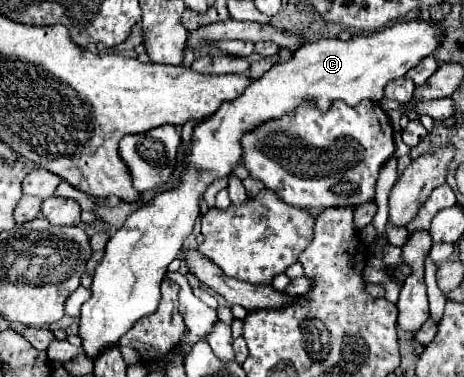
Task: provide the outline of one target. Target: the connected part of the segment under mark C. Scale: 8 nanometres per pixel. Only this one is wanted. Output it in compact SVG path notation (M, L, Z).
M409 20L373 34L357 34L347 42L335 38L303 44L291 60L275 64L237 100L223 104L217 114L195 124L183 180L173 190L159 194L153 204L133 212L123 228L119 228L107 242L105 256L97 264L93 276L91 298L81 306L79 316L79 338L83 340L85 356L95 360L101 352L117 346L119 338L127 334L139 318L157 310L161 280L167 274L169 262L179 256L185 238L199 218L199 200L211 182L229 176L241 162L239 140L245 130L259 126L269 118L281 118L283 114L293 112L303 100L317 102L321 110L327 110L333 100L343 100L349 106L357 106L363 98L379 102L387 82L405 76L407 70L441 46L441 32L443 30L437 24Z

